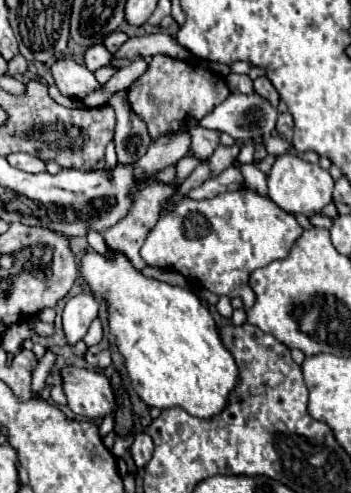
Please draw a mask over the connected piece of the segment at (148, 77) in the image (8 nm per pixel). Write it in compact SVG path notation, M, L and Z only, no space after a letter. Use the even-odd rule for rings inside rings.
M156 55L152 57L148 69L128 87L126 103L130 105L130 111L146 123L150 137L158 139L164 133L180 133L182 127L176 125L186 117L202 119L204 115L212 113L212 109L220 105L228 95L230 91L222 75L214 75L212 71L200 65L190 65L182 59Z

